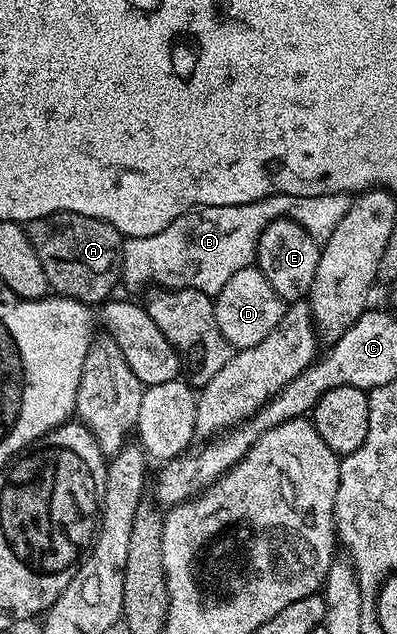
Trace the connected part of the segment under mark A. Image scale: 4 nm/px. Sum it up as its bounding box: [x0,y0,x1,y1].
[25,213,124,307]

